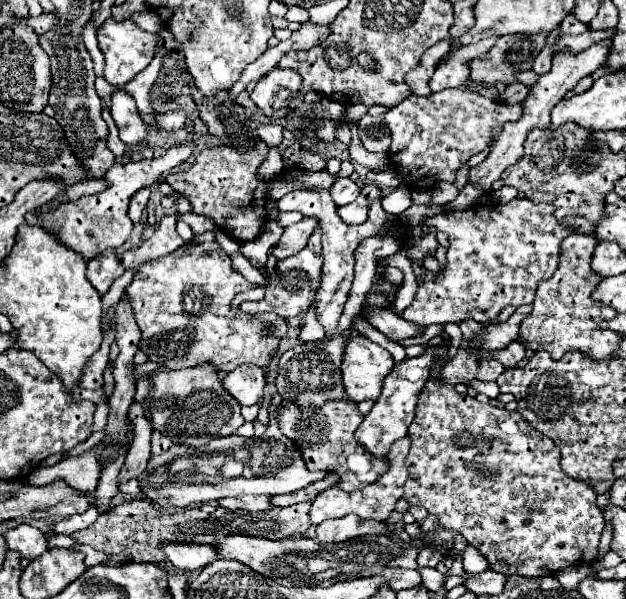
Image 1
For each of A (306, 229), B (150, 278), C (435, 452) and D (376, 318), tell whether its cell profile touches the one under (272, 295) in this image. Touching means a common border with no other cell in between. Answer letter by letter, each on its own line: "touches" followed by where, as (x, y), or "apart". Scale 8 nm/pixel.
A: touches (302, 249)
B: touches (250, 313)
C: apart
D: apart

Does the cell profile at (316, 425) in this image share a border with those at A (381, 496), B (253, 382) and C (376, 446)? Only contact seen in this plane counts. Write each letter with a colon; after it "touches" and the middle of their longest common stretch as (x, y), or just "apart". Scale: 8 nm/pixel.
A: touches (366, 485)
B: apart
C: touches (364, 445)

